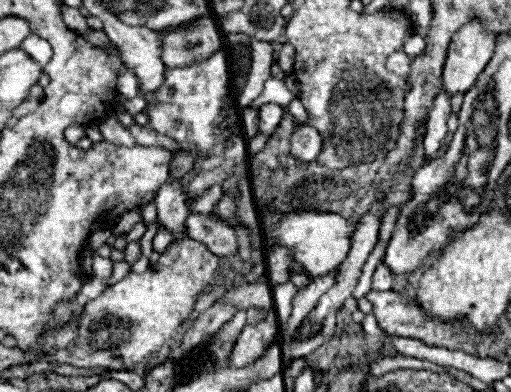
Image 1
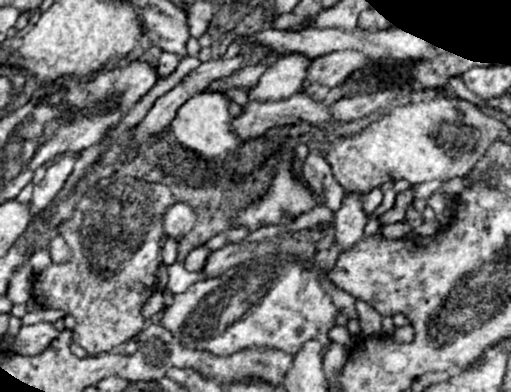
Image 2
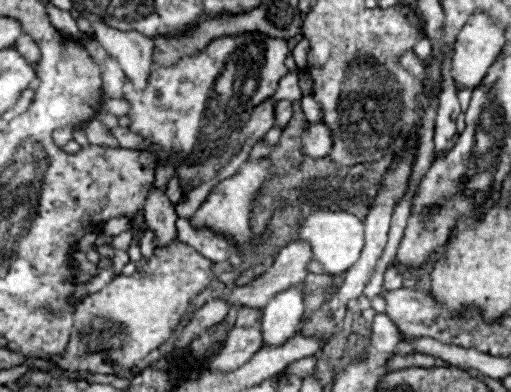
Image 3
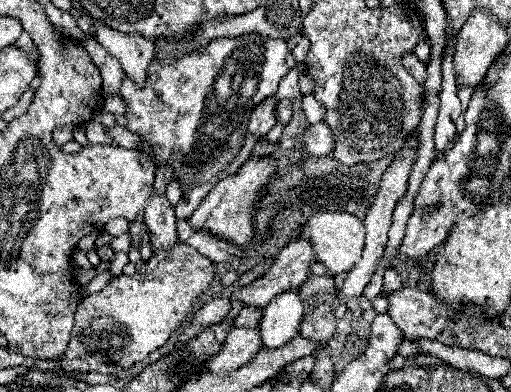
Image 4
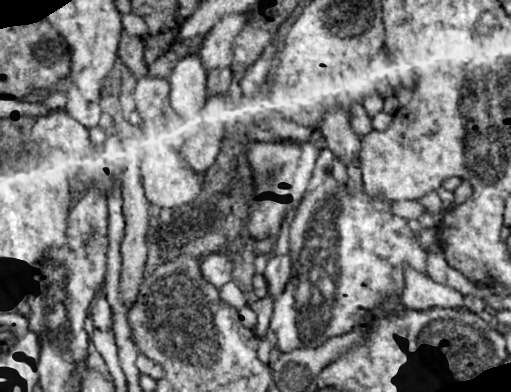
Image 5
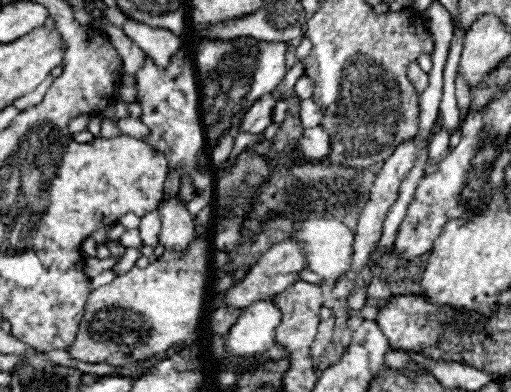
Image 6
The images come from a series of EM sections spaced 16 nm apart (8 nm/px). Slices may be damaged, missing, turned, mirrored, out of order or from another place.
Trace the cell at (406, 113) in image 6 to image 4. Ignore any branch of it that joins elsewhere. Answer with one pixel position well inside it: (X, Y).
(372, 104)

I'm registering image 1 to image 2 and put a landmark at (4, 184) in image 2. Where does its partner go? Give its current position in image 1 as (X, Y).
(480, 99)

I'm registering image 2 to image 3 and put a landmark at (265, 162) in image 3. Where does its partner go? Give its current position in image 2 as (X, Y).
(232, 223)

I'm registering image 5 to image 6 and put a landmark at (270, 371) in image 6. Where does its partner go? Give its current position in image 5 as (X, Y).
(158, 48)

